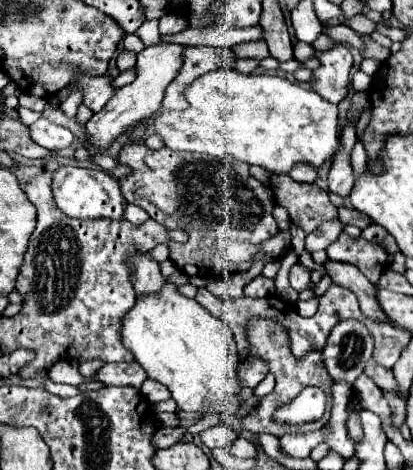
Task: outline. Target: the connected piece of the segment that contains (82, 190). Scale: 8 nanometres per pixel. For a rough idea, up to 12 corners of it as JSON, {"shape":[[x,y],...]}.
{"shape":[[62,165],[52,173],[60,211],[120,219],[120,183],[104,171]]}

